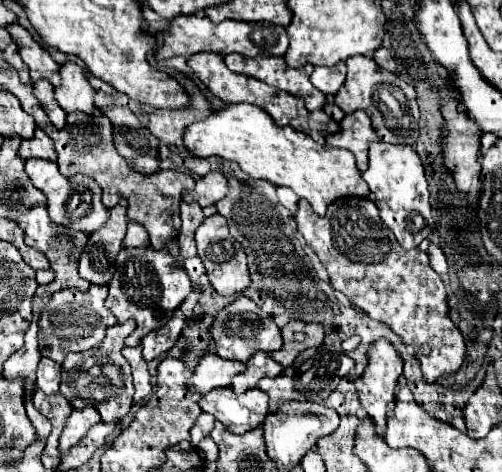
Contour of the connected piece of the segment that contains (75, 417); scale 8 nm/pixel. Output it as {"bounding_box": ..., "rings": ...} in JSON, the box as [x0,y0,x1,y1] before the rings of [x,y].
{"bounding_box":[60,407,100,451],"rings":[[[86,407],[86,409],[72,409],[68,423],[60,435],[60,451],[68,451],[70,447],[74,447],[84,435],[86,431],[96,425],[100,421],[98,411],[94,411],[94,407]]]}

